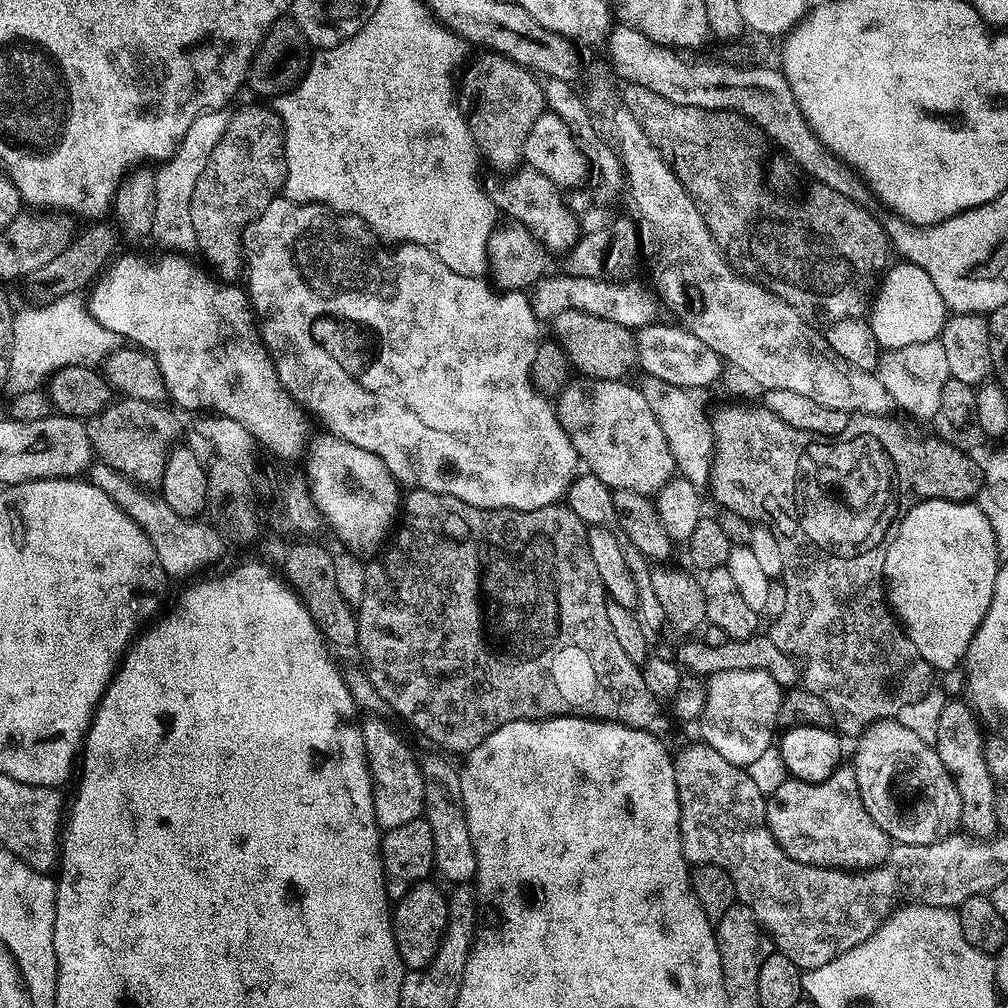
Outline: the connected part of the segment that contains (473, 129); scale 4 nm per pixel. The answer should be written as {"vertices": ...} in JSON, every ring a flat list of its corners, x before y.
{"vertices":[[492,50,485,51,482,55,485,56,478,57,472,65,469,63,463,69,464,77,462,77,462,72,458,80,458,103,461,109,466,110,468,129,483,163,485,160,494,171,500,172,499,174,511,174,521,167,526,134,530,126,534,126,536,119,546,110,544,90,541,81,529,69,509,60,507,56,497,54]]}

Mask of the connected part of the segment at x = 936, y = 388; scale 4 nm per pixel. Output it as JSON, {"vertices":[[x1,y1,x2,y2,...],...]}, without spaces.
{"vertices":[[939,339,887,350,879,357,878,375,897,409,901,408,920,420,931,421,938,410,938,401,942,398,942,386,946,386,950,379,946,350,942,350]]}

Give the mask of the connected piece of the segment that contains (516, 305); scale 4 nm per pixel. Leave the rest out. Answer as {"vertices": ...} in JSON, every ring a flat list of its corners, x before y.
{"vertices":[[287,198,272,200,259,218,246,226,242,241,248,280,246,291,253,313,262,321,260,338,276,361,276,376,284,389,305,413,320,416,331,435,362,450,370,450,370,454,378,454,378,458,386,462,386,470,390,470,392,477,401,485,415,485,438,494,450,494,479,508,538,510,542,506,561,503,578,475,578,457,556,417,555,407,532,386,530,373,534,354,542,340,542,324,532,313,529,297,523,291,496,291,487,283,484,285,483,279,454,274,446,262,417,244,402,244,393,247,393,252,372,253,364,248,364,239,369,239,369,236,367,226,356,216,331,211,323,204,296,204]]}

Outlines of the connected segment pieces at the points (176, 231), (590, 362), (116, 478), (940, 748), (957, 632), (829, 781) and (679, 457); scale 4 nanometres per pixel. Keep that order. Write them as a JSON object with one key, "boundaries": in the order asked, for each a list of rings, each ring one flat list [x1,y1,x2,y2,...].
{"boundaries":[[[227,111,203,112,194,118,190,130,186,130,186,138,177,146,176,153,163,161,155,169,156,185,154,186,154,226,151,239,156,240,160,250,172,254,192,254,196,252,194,228,190,226,190,198,194,194,194,186,198,186,198,178,202,170,206,170,210,154,218,144,228,121]],[[566,310,550,321,555,343,576,368,581,377,594,380,624,380,626,372,637,363,636,340,633,329,618,326,606,318,582,314,578,310]],[[100,461,91,463,88,468,88,481,110,497,123,513,143,530,154,547,159,565,171,579,192,576,218,563,223,556,226,542,213,526,175,514,162,498,155,495,152,497,151,493,118,474,112,467]],[[949,699,942,706,934,747,942,760,942,765,951,774,954,786,958,788,958,795,962,802,959,827,975,839,987,840,995,837,998,832,996,829,996,786,998,784,987,769,986,758,983,757,985,737,980,736,981,721,971,703,961,700]],[[924,500,921,504,909,507,899,517,894,535,887,545,882,577,886,585,886,599,896,619,908,633,910,642,918,646,918,654,926,658,932,669,940,671,941,668,948,672,963,661,976,627,982,622,992,601,998,549,988,515,976,502]],[[852,766,837,768,835,774,817,784,784,779,782,786,767,797,766,823,787,856,816,868,879,868,893,846,893,841,867,813]],[[647,374,641,377,641,380,638,380,640,393,646,400,646,406,650,406,654,418,658,420,658,426,662,428,666,446,670,448,670,454,676,463,676,472,694,485,707,485,714,466,714,449,712,428,706,412,704,416,699,402,692,397,695,395,689,389,662,382,662,378,654,378]]]}

